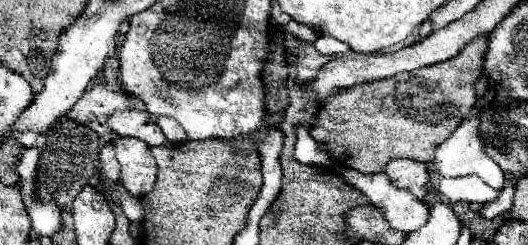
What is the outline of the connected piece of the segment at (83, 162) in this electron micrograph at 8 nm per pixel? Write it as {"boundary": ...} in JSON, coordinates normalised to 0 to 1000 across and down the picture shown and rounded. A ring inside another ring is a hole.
{"boundary":[[[116,473],[93,531],[93,571],[78,612],[74,694],[70,694],[70,800],[78,816],[104,816],[116,849],[134,833],[134,816],[153,784],[157,759],[172,751],[188,686],[188,555],[138,498],[127,473]]]}

